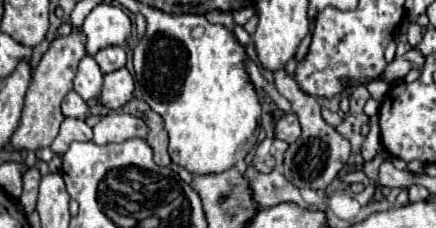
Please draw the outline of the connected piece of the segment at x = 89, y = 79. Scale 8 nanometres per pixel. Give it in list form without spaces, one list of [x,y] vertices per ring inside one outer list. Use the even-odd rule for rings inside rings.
[[[86,56],[80,60],[76,78],[74,78],[74,90],[84,98],[98,98],[102,92],[102,70],[96,64],[92,56]]]

